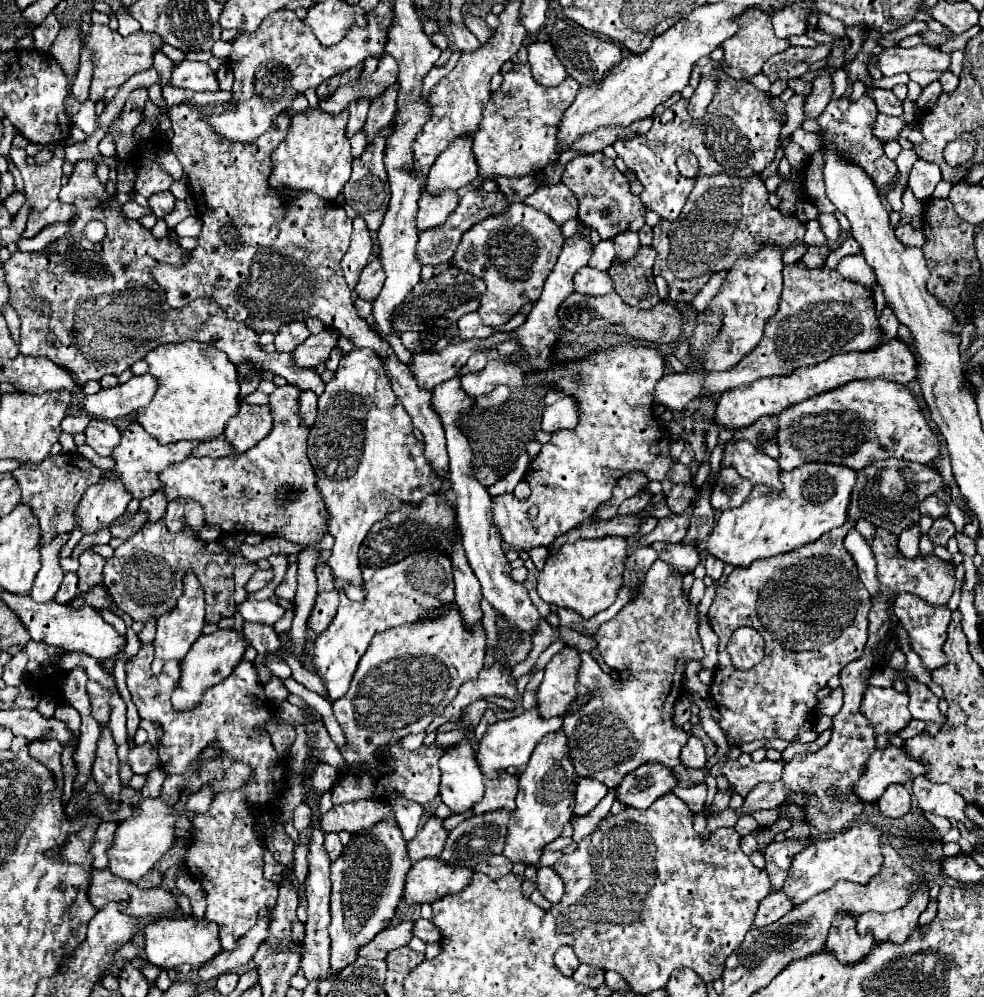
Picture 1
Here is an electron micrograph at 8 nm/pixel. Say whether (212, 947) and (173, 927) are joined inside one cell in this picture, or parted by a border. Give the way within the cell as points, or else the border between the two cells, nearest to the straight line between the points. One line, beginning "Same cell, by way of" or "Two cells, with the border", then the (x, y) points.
Same cell, by way of (184, 945)

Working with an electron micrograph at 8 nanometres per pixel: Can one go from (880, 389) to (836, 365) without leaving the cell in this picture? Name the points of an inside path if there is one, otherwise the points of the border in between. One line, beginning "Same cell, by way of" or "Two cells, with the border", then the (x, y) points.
Two cells, with the border (798, 404), (803, 402), (803, 400), (807, 400), (807, 398), (811, 398), (811, 396), (834, 390), (853, 380), (882, 378), (883, 380), (907, 385)

